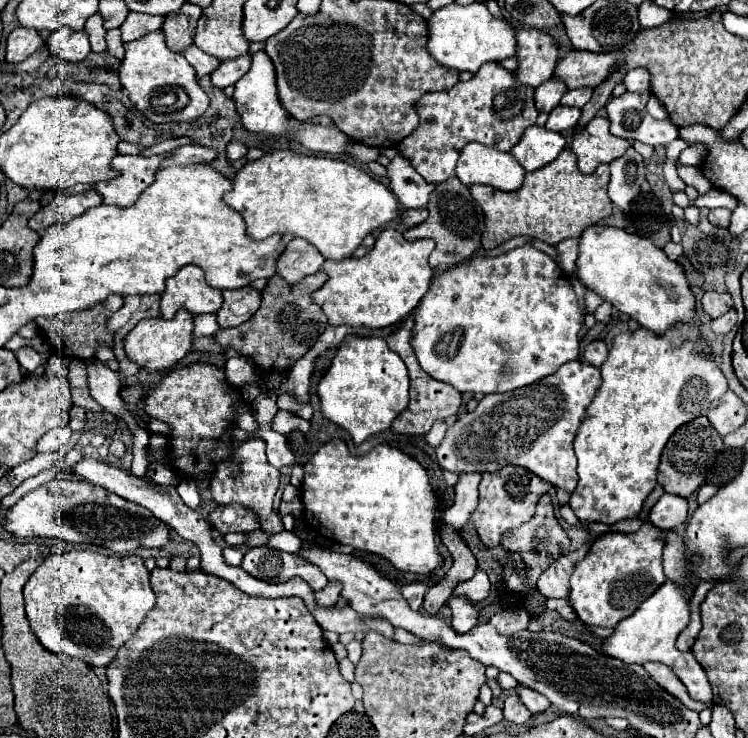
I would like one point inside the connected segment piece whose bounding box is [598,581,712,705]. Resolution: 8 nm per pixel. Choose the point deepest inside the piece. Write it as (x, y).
(649, 633)

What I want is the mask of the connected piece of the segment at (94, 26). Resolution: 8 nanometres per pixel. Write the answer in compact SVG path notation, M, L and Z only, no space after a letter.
M100 13L92 15L92 17L86 21L84 31L86 31L88 37L90 37L92 51L96 51L96 53L106 51L106 41L104 41L104 33L106 33L106 29L104 29L104 19L100 17Z

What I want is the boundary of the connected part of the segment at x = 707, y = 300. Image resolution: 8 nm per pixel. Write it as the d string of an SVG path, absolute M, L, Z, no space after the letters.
M708 291L708 293L704 293L704 297L702 297L700 303L702 303L702 309L704 309L712 319L716 319L716 317L724 315L728 309L732 309L732 297L730 297L730 293Z

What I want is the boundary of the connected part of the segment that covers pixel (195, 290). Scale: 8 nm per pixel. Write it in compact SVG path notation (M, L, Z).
M186 265L166 281L160 311L164 319L170 319L182 307L186 307L192 315L200 315L200 313L216 313L220 305L222 291L212 289L206 283L204 271L200 267Z

